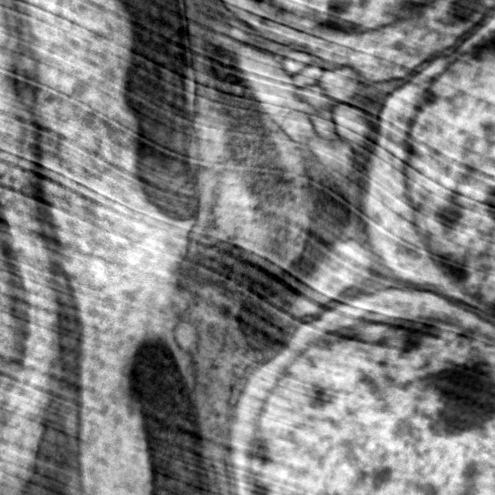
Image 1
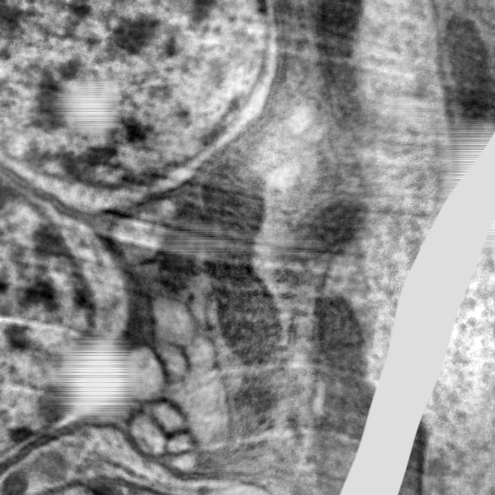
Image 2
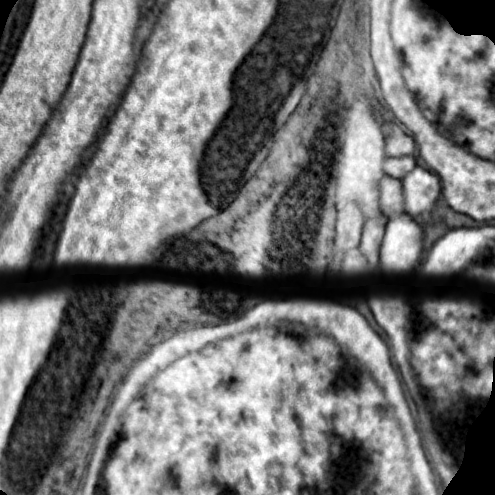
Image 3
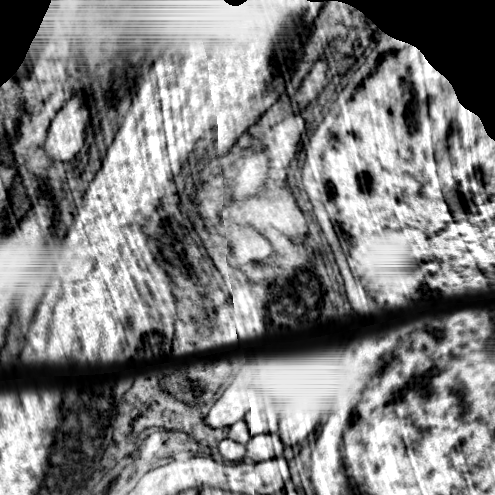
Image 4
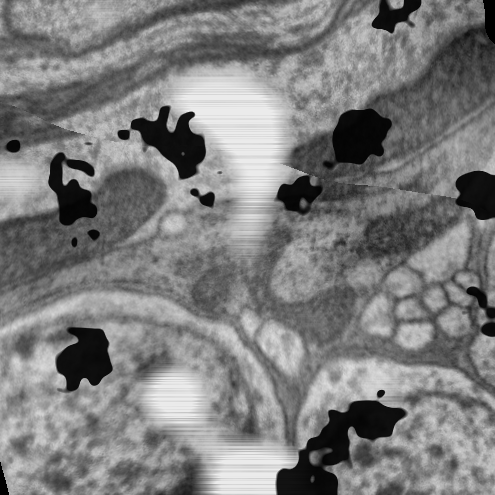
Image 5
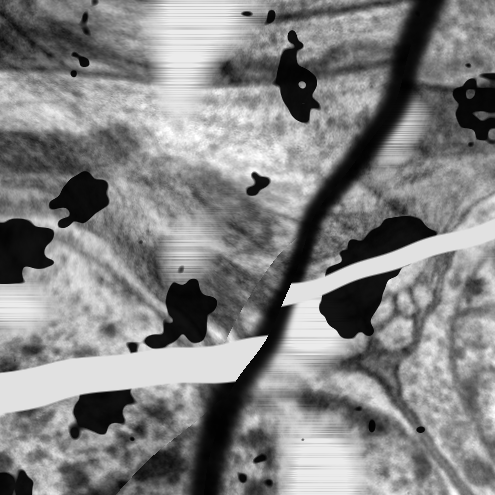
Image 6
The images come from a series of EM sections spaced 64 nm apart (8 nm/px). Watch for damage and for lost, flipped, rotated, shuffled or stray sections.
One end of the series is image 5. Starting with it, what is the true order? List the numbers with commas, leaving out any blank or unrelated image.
5, 1, 3, 6, 2, 4

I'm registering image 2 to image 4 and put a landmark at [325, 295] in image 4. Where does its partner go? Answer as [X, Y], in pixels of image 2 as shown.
[205, 189]

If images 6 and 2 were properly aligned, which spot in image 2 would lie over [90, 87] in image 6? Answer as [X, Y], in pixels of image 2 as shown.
[430, 105]

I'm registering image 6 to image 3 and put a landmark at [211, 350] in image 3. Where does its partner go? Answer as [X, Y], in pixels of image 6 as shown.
[121, 288]

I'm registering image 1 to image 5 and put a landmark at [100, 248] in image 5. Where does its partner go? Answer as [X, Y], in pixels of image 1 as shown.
[193, 418]

